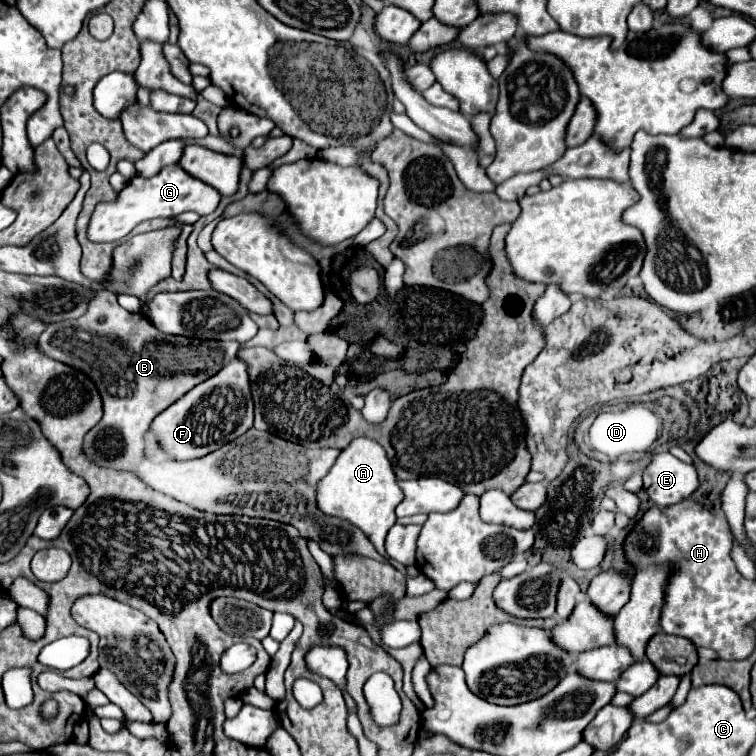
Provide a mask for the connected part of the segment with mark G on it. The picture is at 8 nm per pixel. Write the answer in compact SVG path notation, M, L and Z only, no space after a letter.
M178 164L166 166L166 168L162 168L162 172L158 172L150 180L132 178L126 184L126 188L118 192L116 202L98 204L94 214L92 214L90 226L88 226L88 238L92 242L114 242L114 240L120 240L122 236L126 236L142 220L170 218L170 216L176 216L176 214L182 214L182 212L188 212L188 210L192 210L200 216L206 216L206 214L216 210L220 198L222 196L214 188L192 178Z

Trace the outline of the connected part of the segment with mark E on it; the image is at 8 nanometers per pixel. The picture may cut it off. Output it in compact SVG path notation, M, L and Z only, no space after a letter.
M656 452L644 470L644 490L660 508L682 502L696 488L696 468L674 458L670 452Z

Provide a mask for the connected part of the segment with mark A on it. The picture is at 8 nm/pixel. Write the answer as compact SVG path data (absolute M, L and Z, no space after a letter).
M356 438L340 452L332 470L318 482L316 504L324 514L348 520L350 524L364 530L376 550L386 556L384 538L396 522L394 508L398 502L402 502L402 490L396 486L394 478L396 476L384 448L376 444L376 440Z

